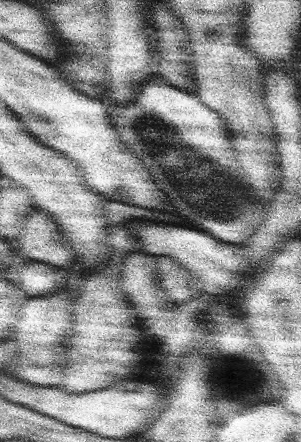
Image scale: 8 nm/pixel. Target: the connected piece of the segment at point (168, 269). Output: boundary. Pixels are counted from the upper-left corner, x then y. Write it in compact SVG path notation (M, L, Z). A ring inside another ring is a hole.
M155 255L156 272L158 277L162 281L162 286L168 292L168 298L174 302L174 304L182 305L193 299L198 299L204 292L202 289L191 289L191 272L182 267L179 261L174 260L170 256L158 256Z

